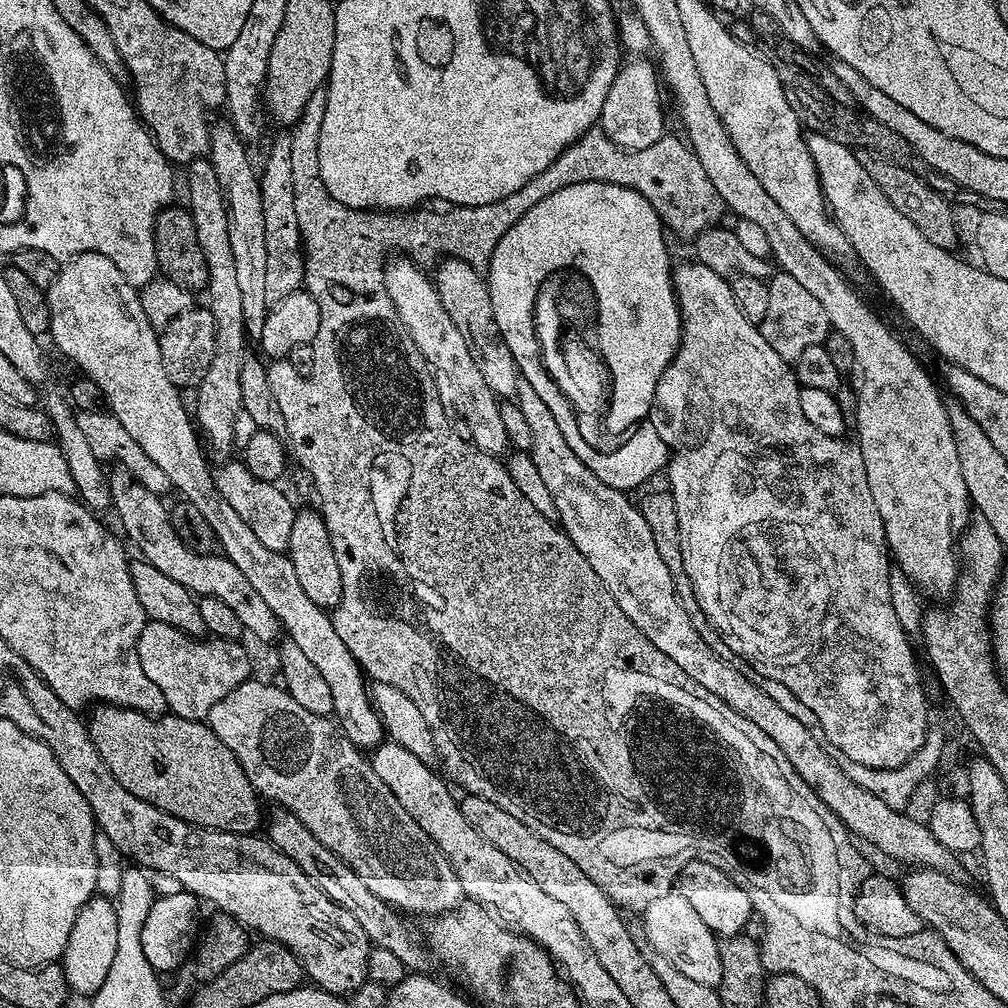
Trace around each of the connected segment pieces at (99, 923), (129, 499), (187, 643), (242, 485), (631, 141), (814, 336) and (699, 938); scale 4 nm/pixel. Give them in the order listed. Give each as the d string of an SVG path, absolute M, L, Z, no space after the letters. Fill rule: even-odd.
M102 895L91 896L82 906L78 918L74 918L74 930L70 930L70 942L62 957L64 977L69 989L80 996L92 998L106 980L113 965L117 949L117 915L116 905L111 899Z
M119 466L111 469L108 476L108 489L112 495L112 508L124 527L124 532L136 543L136 548L143 559L154 566L154 570L162 570L166 578L174 578L178 586L186 586L192 595L199 598L209 596L219 598L234 614L238 614L238 622L242 622L245 633L264 644L275 645L281 639L282 629L278 618L274 618L274 610L266 606L266 601L260 597L258 590L250 586L250 581L223 554L205 554L190 550L186 542L174 530L169 505L163 504L157 493L151 492L138 478L134 478L125 468Z
M148 620L137 638L137 654L142 672L162 690L171 715L207 721L215 704L253 675L252 660L242 645L235 640L188 636L166 622Z
M236 460L224 465L215 471L216 489L237 510L242 520L247 523L250 530L257 535L264 546L275 552L284 552L288 549L291 527L296 516L296 506L288 500L287 496L273 481L256 479L250 473L243 461Z
M634 58L630 64L625 63L620 72L614 78L610 86L610 94L606 94L606 102L602 102L602 114L598 121L600 131L606 133L613 142L619 147L624 148L627 152L637 152L646 150L646 146L654 146L666 135L664 128L664 100L660 97L660 88L662 92L662 76L658 71L657 65L652 64L648 58Z
M777 271L767 281L767 285L770 303L766 306L764 320L758 327L766 342L770 342L770 350L774 350L774 354L778 354L783 360L794 362L802 354L802 350L827 341L830 325L826 306L821 306L814 294L808 293L797 280L790 278L790 274L781 271Z
M675 890L662 894L662 898L650 902L642 913L644 932L648 935L647 947L652 952L662 954L670 966L674 966L686 978L702 982L702 986L716 988L722 978L722 958L720 957L720 940L716 933L702 922L700 915Z

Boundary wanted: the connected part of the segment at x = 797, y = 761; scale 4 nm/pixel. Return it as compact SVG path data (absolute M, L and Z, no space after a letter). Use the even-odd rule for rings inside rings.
M521 382L516 391L515 401L530 430L534 433L534 442L530 453L539 476L546 482L546 487L558 506L560 515L559 527L563 528L569 538L578 546L578 550L590 562L594 574L602 578L606 590L618 602L618 606L634 626L638 626L641 634L648 639L671 664L676 664L698 686L702 686L711 696L720 699L720 703L732 709L737 717L744 716L762 734L774 738L778 750L786 754L790 766L822 798L822 802L831 812L848 827L853 837L873 844L884 856L897 860L900 864L912 864L913 869L929 868L939 872L956 874L960 868L957 853L951 852L928 829L923 819L915 820L907 811L891 809L882 802L877 794L864 790L849 777L839 765L839 759L825 745L810 734L790 710L782 710L766 690L754 686L750 678L746 678L743 670L730 666L710 646L706 646L701 629L694 626L684 603L680 601L678 590L674 586L674 578L670 574L670 566L662 562L662 554L658 554L658 546L654 546L654 534L650 534L650 526L646 526L646 518L635 503L627 499L625 493L614 486L606 486L602 478L598 478L570 450L570 442L562 434L558 422L554 422L554 414L542 402L541 396L534 391L534 386Z

